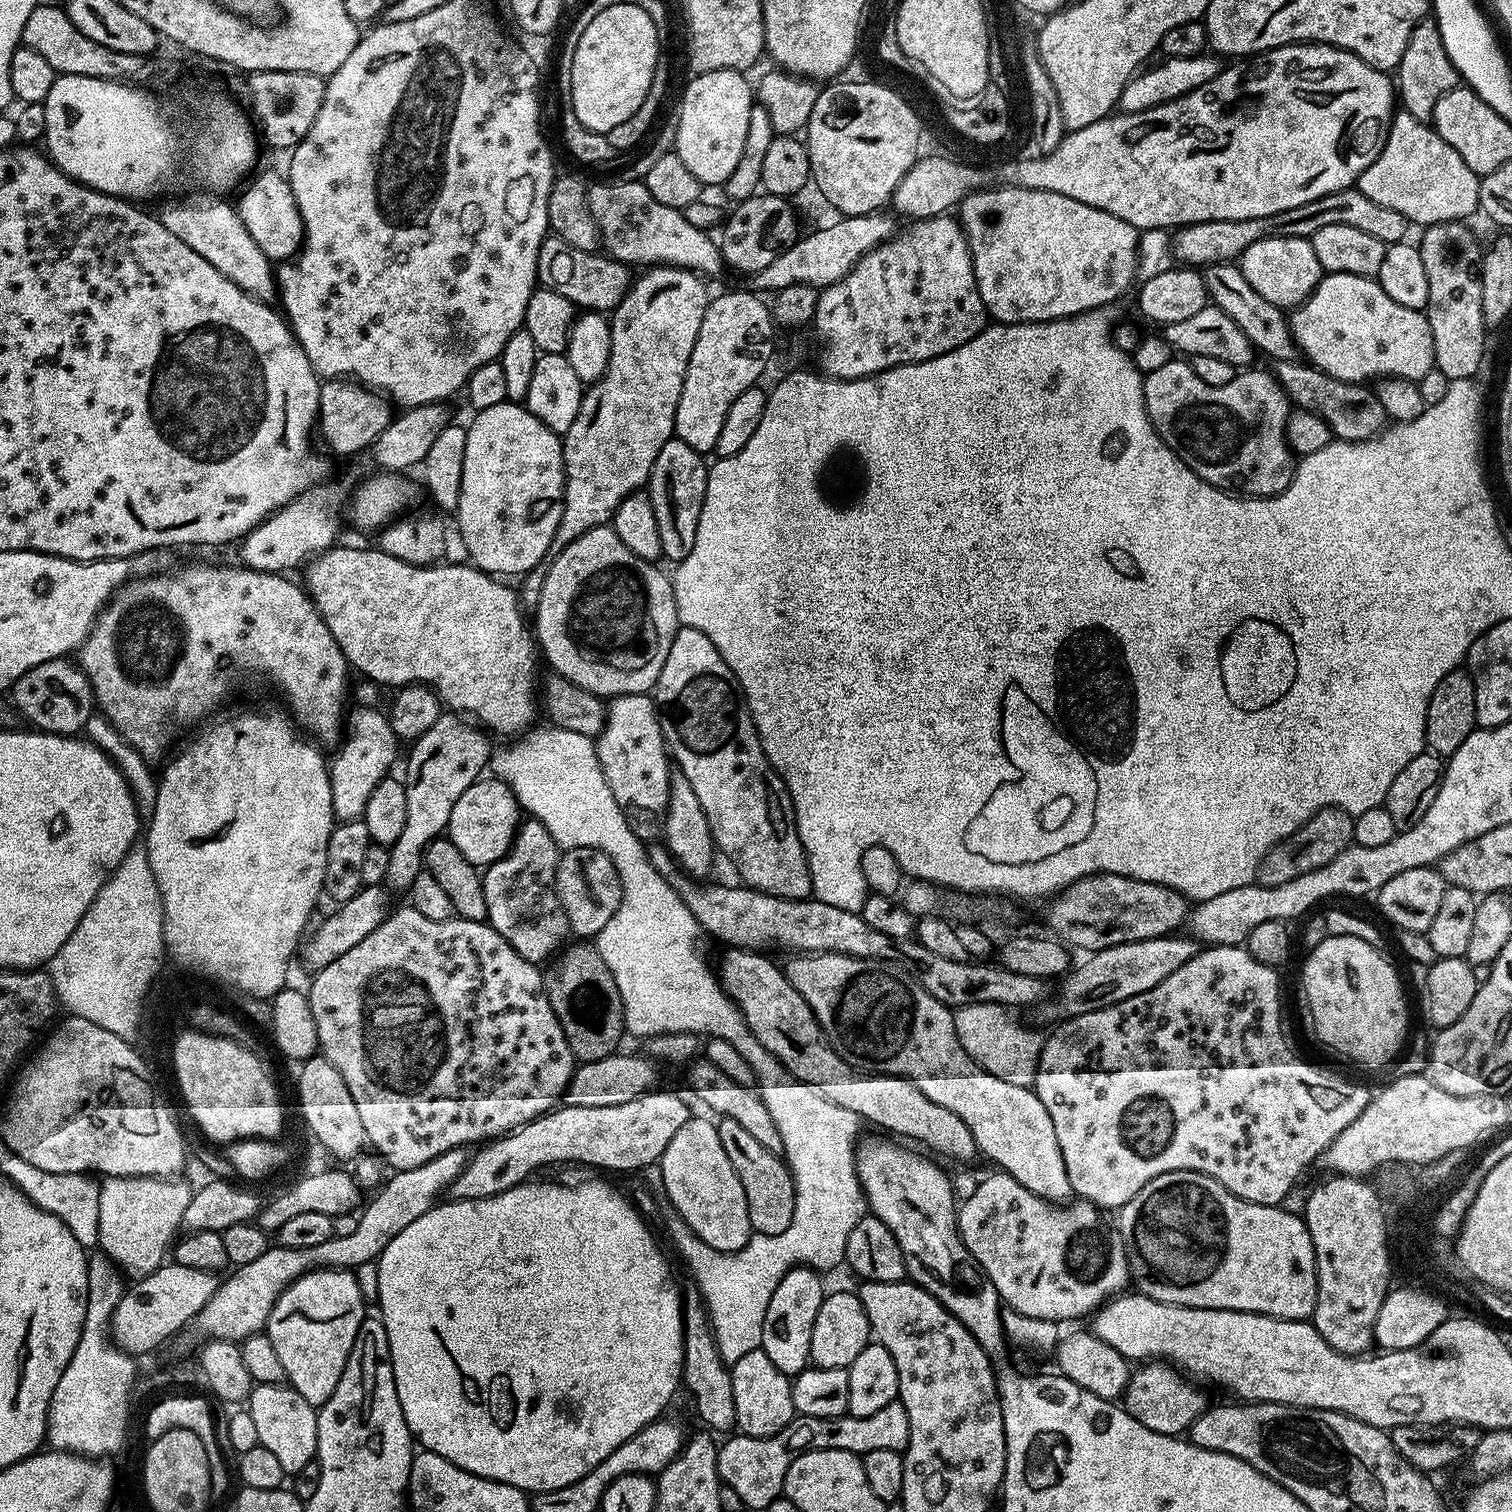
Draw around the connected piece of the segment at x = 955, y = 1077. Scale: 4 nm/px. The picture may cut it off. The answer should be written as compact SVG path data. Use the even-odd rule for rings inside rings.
M837 952L796 954L786 964L788 981L806 998L810 1010L814 1010L820 1031L828 1037L832 1049L845 1065L865 1074L901 1076L908 1080L930 1102L946 1106L946 1110L958 1114L966 1122L976 1151L981 1157L996 1163L995 1167L1014 1177L1026 1190L1030 1190L1051 1204L1063 1205L1073 1199L1070 1178L1066 1174L1066 1162L1062 1158L1062 1146L1058 1146L1058 1134L1054 1122L1042 1106L1042 1098L1028 1084L1006 1082L1002 1076L984 1071L959 1044L959 1032L955 1029L953 1009L938 1002L905 970L902 965L889 960L867 960L857 956L843 956Z

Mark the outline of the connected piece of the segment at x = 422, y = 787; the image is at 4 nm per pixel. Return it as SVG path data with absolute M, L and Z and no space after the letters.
M441 714L438 722L434 722L434 726L411 745L412 753L402 773L406 790L406 826L402 826L398 842L388 848L390 863L386 865L384 879L384 884L393 893L404 894L412 887L414 878L424 871L425 846L451 825L454 802L458 802L464 791L481 779L483 772L480 771L489 767L487 738L475 723L456 714Z

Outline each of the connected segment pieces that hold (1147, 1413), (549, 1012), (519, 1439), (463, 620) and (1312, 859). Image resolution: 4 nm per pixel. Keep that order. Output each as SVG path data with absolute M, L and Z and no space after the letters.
M1144 1362L1137 1368L1140 1369L1137 1372L1135 1369L1129 1375L1128 1385L1124 1387L1124 1409L1134 1418L1138 1418L1142 1426L1150 1426L1150 1430L1158 1434L1180 1436L1187 1433L1206 1407L1203 1394L1195 1388L1197 1385L1167 1362Z
M404 906L393 911L383 922L374 929L366 938L362 938L362 942L358 942L358 946L354 946L354 950L346 950L346 954L342 954L342 958L338 958L334 962L330 962L330 966L319 969L315 973L316 976L312 980L312 989L307 989L306 995L310 1002L310 1010L314 1014L314 1026L318 1030L318 1048L325 1060L329 1060L334 1066L334 1070L338 1070L338 1074L342 1074L342 1082L346 1082L346 1090L350 1090L350 1098L354 1098L354 1106L358 1106L358 1119L362 1122L362 1130L364 1131L365 1141L372 1144L371 1151L385 1165L389 1164L389 1169L401 1172L402 1170L414 1170L414 1166L422 1166L422 1162L428 1162L430 1158L436 1158L438 1154L442 1154L451 1148L460 1148L470 1146L475 1142L484 1142L489 1138L503 1136L505 1132L511 1132L513 1128L517 1128L519 1124L525 1124L528 1120L540 1116L541 1113L547 1112L549 1108L557 1103L558 1097L563 1093L568 1085L569 1078L572 1077L574 1071L574 1059L567 1045L566 1038L563 1036L562 1026L559 1024L558 1018L555 1016L554 1010L551 1009L550 1002L547 1000L547 994L544 992L544 978L541 969L537 965L531 964L526 958L522 958L522 954L518 954L518 950L514 950L514 946L510 946L510 942L506 942L506 938L502 938L502 934L498 934L487 922L482 920L461 920L453 918L451 920L435 920L434 918L426 918L426 914L418 914L418 910L414 910L411 906Z
M604 1180L581 1184L532 1184L525 1182L481 1200L437 1203L387 1244L378 1257L379 1319L384 1321L388 1357L392 1360L394 1386L404 1411L406 1426L421 1449L454 1462L462 1470L487 1480L520 1488L526 1494L553 1492L581 1480L602 1458L614 1454L626 1438L638 1434L661 1415L682 1384L684 1371L684 1317L682 1292L672 1281L668 1260L656 1245L645 1217L616 1188Z
M333 546L327 552L321 552L307 565L303 587L312 599L312 604L320 612L320 617L326 622L330 634L338 642L344 657L348 659L349 665L361 672L361 677L367 678L377 686L384 684L396 684L395 686L407 686L410 684L422 684L425 688L432 689L439 697L441 705L445 709L456 714L463 714L471 718L477 725L483 726L489 733L497 732L500 736L516 738L527 733L533 727L532 719L538 716L538 676L536 680L536 656L538 660L538 644L533 633L524 625L524 612L522 601L515 591L507 588L507 583L501 582L497 577L490 576L486 572L471 563L446 564L447 562L435 563L431 566L420 567L409 564L405 560L391 556L390 553L373 548L340 548Z
M1324 808L1316 813L1301 826L1297 832L1290 834L1280 844L1275 844L1268 851L1266 858L1262 858L1260 868L1256 871L1256 880L1266 886L1282 886L1284 882L1290 882L1292 878L1298 878L1302 874L1310 874L1312 870L1318 870L1322 866L1326 866L1342 849L1349 847L1353 843L1352 825L1354 817L1348 812L1343 812L1340 808Z

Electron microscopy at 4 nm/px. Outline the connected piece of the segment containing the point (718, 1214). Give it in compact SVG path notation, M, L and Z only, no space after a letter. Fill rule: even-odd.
M690 1118L666 1146L658 1161L658 1170L662 1174L664 1195L678 1210L678 1214L690 1226L690 1230L706 1246L714 1246L719 1252L737 1252L746 1246L753 1236L750 1226L750 1210L746 1206L746 1190L726 1158L722 1138L710 1119Z

